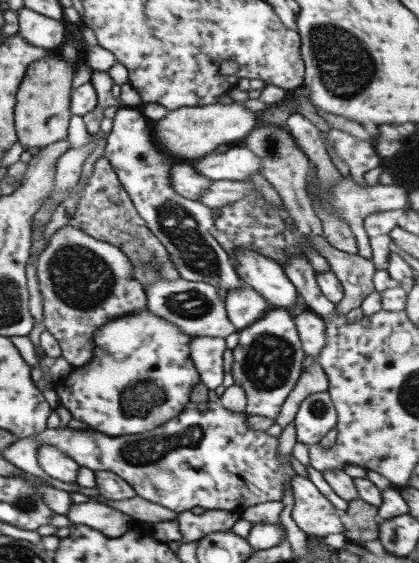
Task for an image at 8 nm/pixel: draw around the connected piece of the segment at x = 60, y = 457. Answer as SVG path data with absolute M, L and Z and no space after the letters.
M43 445L37 453L39 468L54 479L73 484L77 480L79 464L56 446Z

